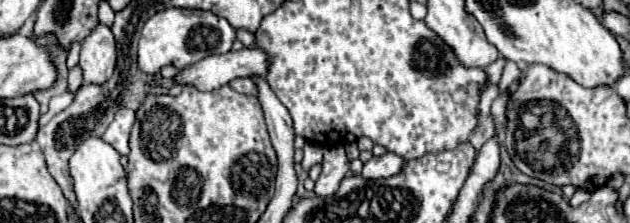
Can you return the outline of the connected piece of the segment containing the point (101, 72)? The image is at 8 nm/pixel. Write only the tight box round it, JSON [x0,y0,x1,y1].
[79,24,115,84]

